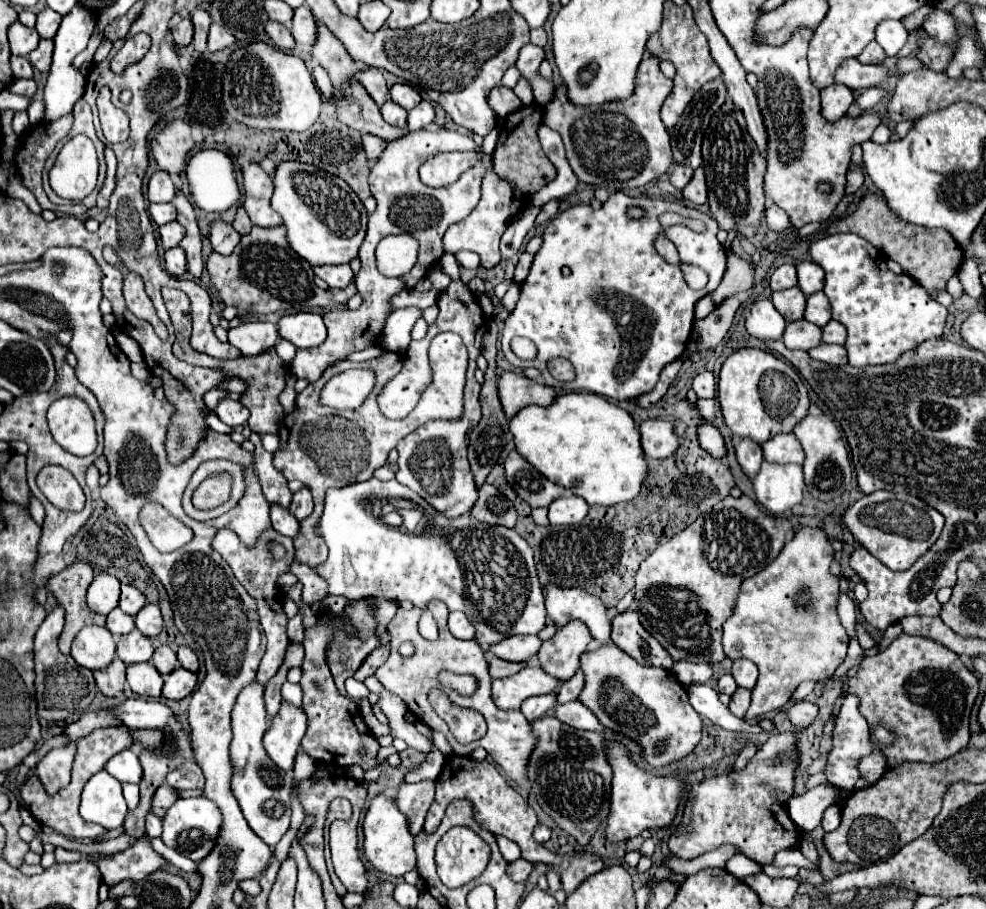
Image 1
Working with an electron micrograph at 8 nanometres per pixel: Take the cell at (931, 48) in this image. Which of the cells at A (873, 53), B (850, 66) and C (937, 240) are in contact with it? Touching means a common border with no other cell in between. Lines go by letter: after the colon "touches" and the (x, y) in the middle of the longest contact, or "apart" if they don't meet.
A: apart
B: apart
C: apart

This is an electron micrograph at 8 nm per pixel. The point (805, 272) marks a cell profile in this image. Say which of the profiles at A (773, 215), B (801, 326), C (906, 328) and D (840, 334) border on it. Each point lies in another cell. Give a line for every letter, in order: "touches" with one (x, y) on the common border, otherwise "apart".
A: apart
B: apart
C: touches (822, 270)
D: apart

